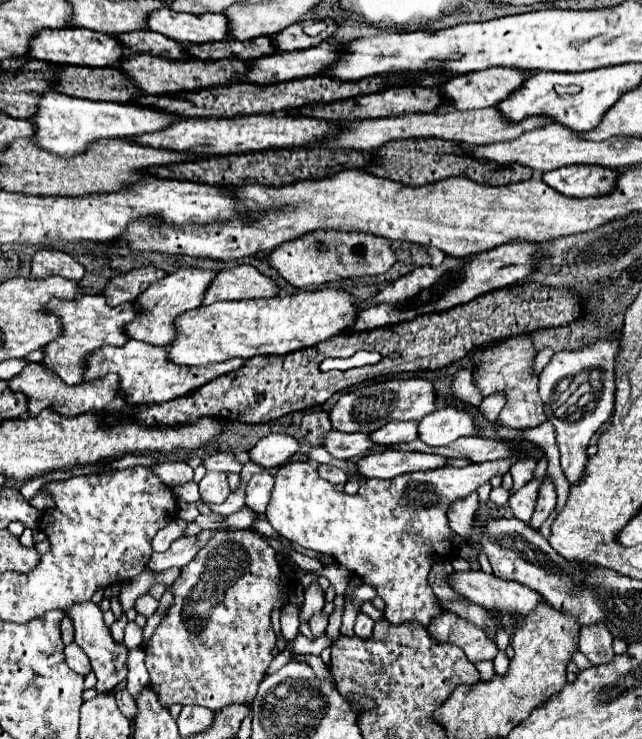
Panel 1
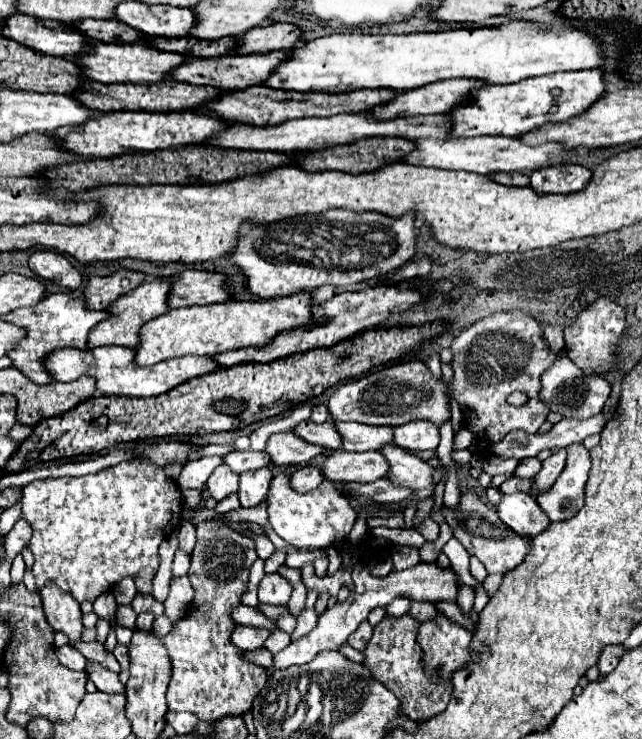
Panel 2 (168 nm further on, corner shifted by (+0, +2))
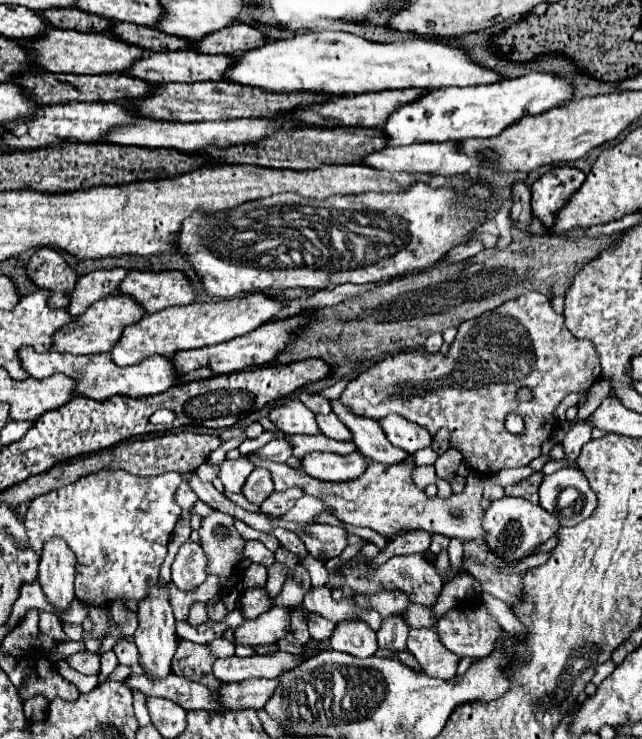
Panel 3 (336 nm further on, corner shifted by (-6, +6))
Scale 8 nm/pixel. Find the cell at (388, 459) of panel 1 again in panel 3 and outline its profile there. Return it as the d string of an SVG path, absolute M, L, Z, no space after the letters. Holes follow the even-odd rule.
M353 451L349 455L337 453L309 453L301 461L305 473L321 481L349 481L357 479L365 473L369 461L361 451Z

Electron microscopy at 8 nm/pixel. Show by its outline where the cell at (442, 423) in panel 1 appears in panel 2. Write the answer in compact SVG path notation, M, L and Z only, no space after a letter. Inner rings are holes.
M411 421L405 425L393 427L393 443L409 451L437 449L439 445L439 427L431 421Z

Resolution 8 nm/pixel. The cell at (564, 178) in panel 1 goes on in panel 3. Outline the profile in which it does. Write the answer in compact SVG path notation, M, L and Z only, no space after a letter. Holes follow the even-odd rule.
M563 165L553 167L533 183L531 187L533 213L541 219L545 227L553 225L555 211L567 203L567 199L581 187L583 181L585 173L581 169Z

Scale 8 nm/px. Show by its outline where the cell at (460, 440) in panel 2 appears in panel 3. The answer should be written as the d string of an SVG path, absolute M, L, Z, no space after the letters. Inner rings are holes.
M449 449L445 451L437 461L435 461L435 469L437 469L437 475L441 479L451 479L459 467L459 463L463 461L463 455L461 451L457 449Z

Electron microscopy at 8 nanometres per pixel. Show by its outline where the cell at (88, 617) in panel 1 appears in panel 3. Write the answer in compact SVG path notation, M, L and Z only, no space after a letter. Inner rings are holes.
M49 539L39 563L39 583L47 601L57 611L67 611L75 599L73 591L75 555L63 539Z

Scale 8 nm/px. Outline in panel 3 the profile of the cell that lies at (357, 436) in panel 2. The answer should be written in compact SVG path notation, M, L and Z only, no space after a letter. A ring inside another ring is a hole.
M329 413L329 415L317 415L317 423L319 423L323 435L327 435L327 437L331 437L331 439L353 441L351 431L337 419L335 413Z

